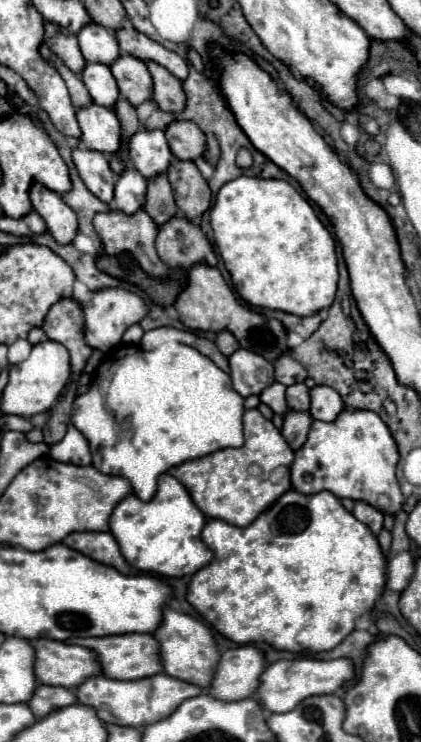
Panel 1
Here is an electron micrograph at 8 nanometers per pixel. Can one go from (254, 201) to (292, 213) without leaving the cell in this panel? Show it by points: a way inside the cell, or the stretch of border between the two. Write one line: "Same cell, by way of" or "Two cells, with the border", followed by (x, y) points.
Same cell, by way of (274, 201)

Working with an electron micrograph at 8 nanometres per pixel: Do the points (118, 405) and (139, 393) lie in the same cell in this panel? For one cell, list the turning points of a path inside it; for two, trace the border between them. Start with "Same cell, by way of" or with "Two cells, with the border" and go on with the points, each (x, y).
Same cell, by way of (127, 400)

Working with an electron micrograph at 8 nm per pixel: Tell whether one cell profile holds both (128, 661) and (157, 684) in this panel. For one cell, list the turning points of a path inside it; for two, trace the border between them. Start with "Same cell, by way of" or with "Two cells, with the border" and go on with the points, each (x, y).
Two cells, with the border (101, 674), (108, 679), (136, 680), (163, 672)

